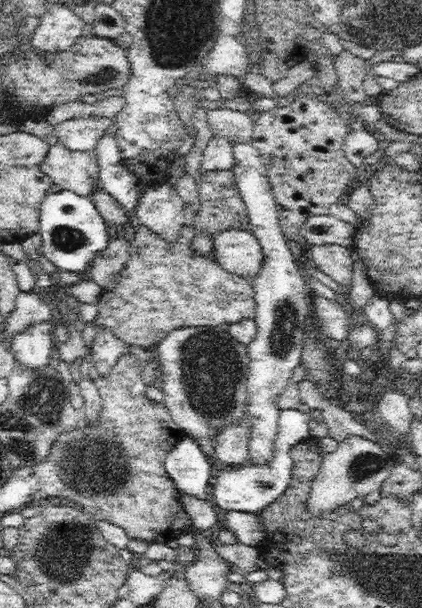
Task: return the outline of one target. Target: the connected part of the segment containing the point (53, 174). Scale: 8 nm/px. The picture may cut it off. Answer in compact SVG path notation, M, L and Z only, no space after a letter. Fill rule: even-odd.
M60 141L49 147L41 161L41 170L64 190L75 194L90 196L99 187L99 167L95 150L69 150Z

